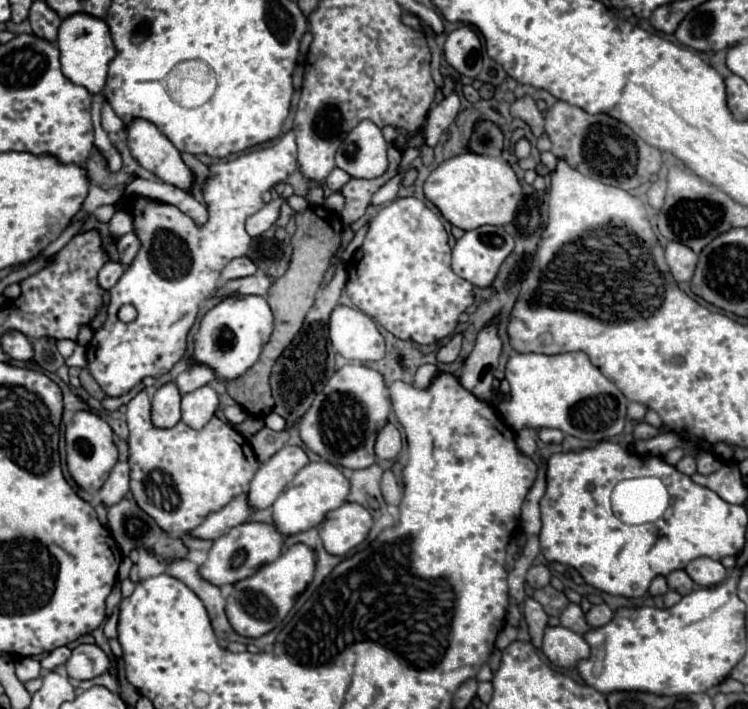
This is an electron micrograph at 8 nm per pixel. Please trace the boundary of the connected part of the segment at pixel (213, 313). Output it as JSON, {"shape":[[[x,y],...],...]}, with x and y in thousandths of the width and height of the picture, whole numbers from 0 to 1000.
{"shape":[[[305,417],[289,429],[267,454],[259,505],[289,522],[291,533],[307,536],[324,530],[348,502],[348,494],[364,471],[364,440],[350,417]]]}

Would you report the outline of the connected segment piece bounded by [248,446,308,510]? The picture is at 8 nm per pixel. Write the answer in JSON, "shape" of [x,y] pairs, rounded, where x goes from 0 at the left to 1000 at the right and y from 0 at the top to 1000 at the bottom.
{"shape":[[[380,629],[342,666],[332,705],[342,719],[361,717],[372,697],[390,680],[396,666],[412,654],[412,640],[401,629]]]}

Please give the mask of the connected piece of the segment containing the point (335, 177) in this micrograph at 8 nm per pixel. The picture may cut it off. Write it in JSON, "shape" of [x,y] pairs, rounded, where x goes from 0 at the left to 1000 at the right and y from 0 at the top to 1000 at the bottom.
{"shape":[[[447,237],[447,240],[441,243],[441,248],[436,251],[436,262],[439,262],[444,271],[455,271],[455,265],[457,265],[465,254],[468,254],[468,248],[465,248],[460,240]]]}

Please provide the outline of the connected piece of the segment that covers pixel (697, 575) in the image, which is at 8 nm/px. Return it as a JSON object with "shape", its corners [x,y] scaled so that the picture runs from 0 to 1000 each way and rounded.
{"shape":[[[930,787],[917,798],[917,810],[933,824],[933,827],[955,827],[963,824],[971,815],[971,804],[963,793],[952,787]]]}

